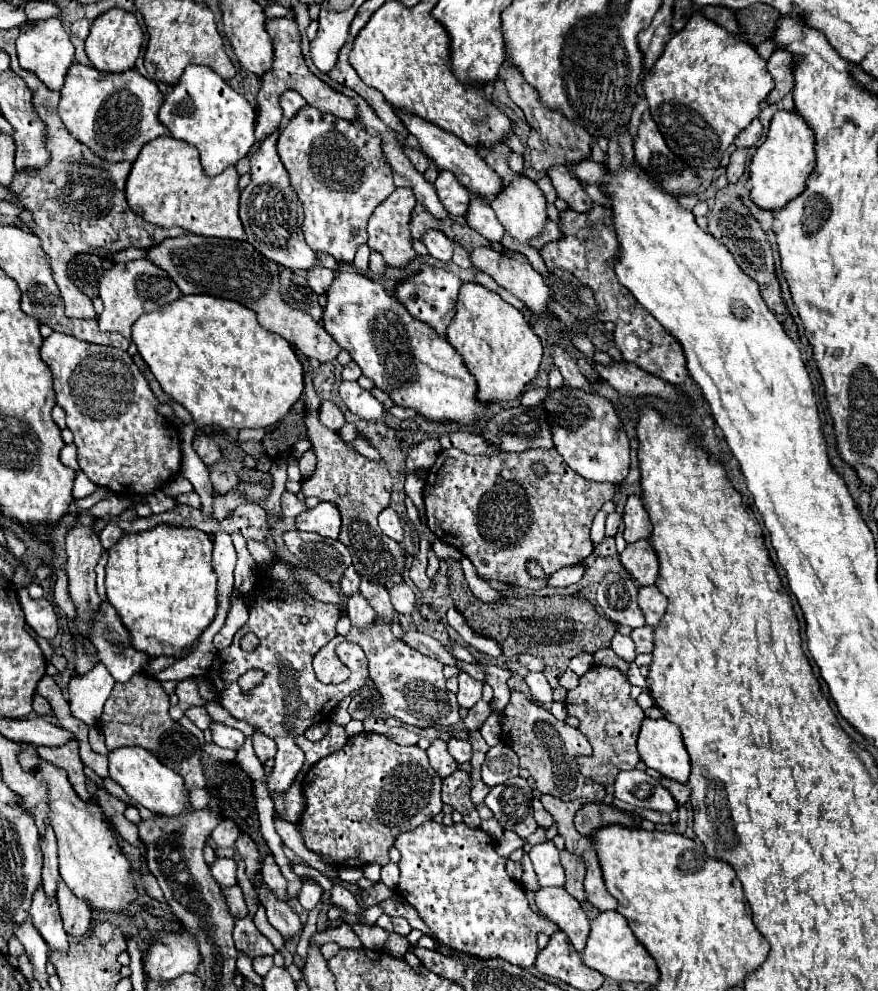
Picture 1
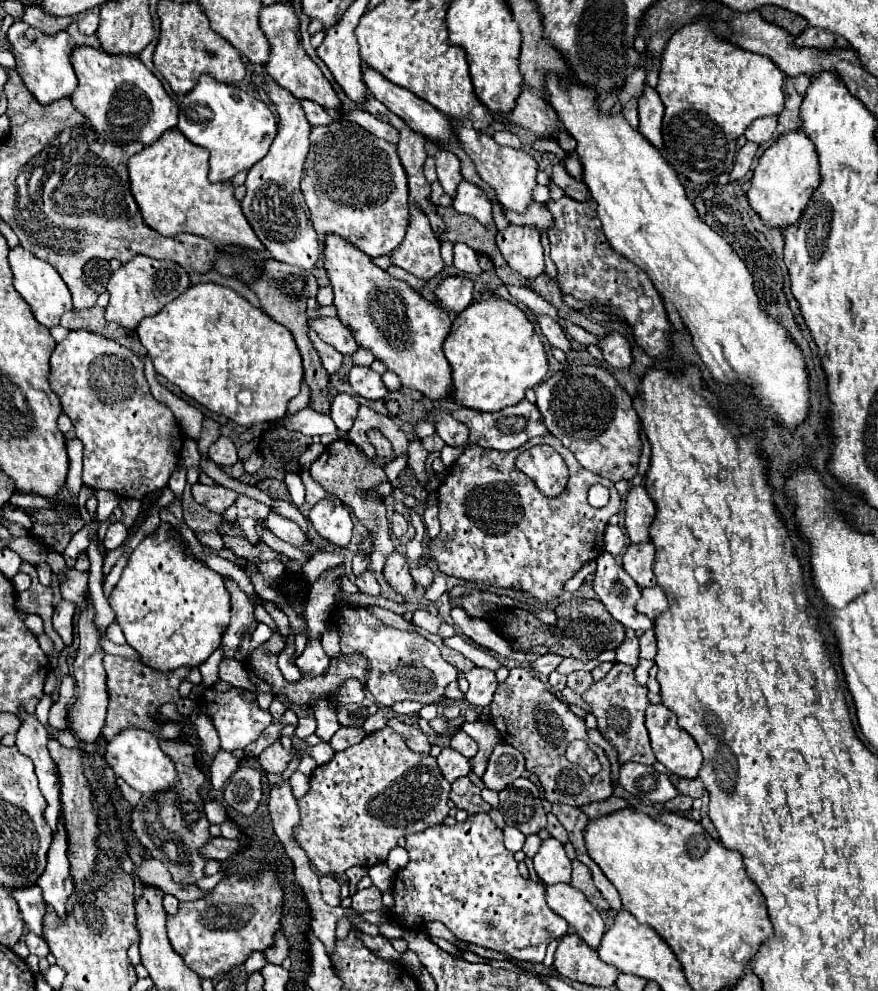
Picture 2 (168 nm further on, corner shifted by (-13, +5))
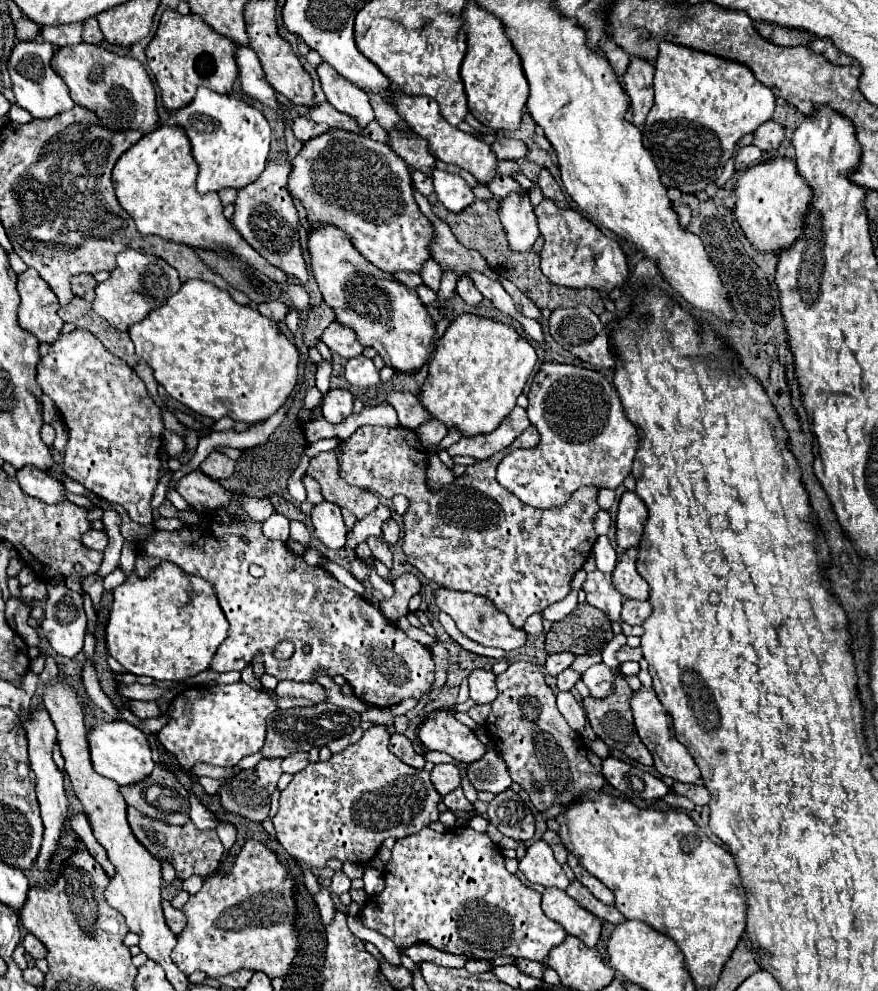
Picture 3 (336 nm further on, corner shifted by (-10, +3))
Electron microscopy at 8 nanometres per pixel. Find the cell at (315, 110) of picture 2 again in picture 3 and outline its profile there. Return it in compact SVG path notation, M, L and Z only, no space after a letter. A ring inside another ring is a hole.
M297 116L297 118L293 120L293 134L295 134L299 140L303 140L303 142L307 142L309 138L319 136L319 134L323 134L323 132L327 132L327 130L329 130L327 124L313 124L313 120L309 120L307 116Z

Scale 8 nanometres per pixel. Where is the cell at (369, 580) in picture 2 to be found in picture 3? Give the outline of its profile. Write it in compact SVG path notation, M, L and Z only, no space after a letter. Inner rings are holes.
M353 560L353 562L349 564L349 570L351 570L351 574L353 574L361 584L367 582L367 574L369 574L369 564L367 564L367 562Z

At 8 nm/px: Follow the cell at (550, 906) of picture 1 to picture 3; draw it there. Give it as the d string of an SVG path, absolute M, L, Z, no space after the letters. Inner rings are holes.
M557 888L543 890L543 912L547 918L559 922L567 934L577 936L589 948L595 948L601 936L601 920L589 910L581 908L571 896Z

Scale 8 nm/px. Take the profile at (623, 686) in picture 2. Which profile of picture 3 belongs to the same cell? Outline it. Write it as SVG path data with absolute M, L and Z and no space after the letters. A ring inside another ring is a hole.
M619 672L619 674L615 674L613 690L611 690L609 696L605 696L605 698L587 696L587 698L583 700L583 706L585 706L585 710L587 710L587 718L589 718L589 722L591 722L591 728L595 730L595 734L597 734L607 746L619 748L619 750L625 752L629 758L639 760L639 762L645 764L645 766L653 766L653 756L647 752L645 744L641 742L641 738L639 738L637 732L635 732L633 712L631 712L631 706L629 706L631 696L633 696L633 690L629 688L625 676ZM595 706L599 706L599 708L595 708Z

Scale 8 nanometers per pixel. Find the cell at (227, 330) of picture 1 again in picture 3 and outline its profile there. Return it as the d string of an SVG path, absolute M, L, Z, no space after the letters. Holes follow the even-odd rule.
M189 280L161 308L129 328L137 356L141 356L155 374L155 380L165 386L167 394L189 406L201 416L219 420L229 416L239 422L257 422L273 416L297 384L299 354L293 342L281 332L279 324L261 316L249 306L233 302L229 292L205 280Z

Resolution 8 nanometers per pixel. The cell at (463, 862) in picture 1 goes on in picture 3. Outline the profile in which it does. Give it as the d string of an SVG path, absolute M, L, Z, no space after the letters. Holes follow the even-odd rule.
M427 826L409 838L397 840L391 852L391 862L385 866L385 890L369 898L369 904L363 908L359 918L367 928L391 938L397 948L427 942L439 950L467 954L475 960L513 956L541 962L547 958L551 948L561 944L567 936L561 924L543 914L541 894L521 884L515 874L507 872L503 854L499 854L499 848L487 832L475 832L471 826L455 826L439 834Z

